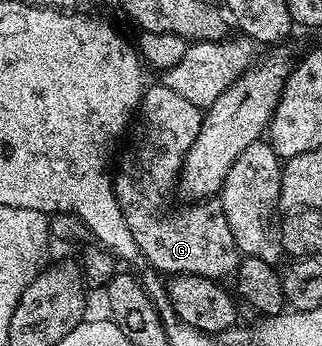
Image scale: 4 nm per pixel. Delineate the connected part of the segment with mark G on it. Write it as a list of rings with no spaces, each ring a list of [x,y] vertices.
[[[164,85],[147,86],[125,140],[126,152],[122,160],[120,155],[112,175],[114,196],[136,241],[139,256],[147,259],[153,270],[166,277],[199,275],[222,281],[225,275],[233,276],[237,272],[240,252],[221,206],[214,201],[194,201],[167,215],[162,212],[170,191],[172,195],[175,190],[184,157],[192,149],[196,133],[200,133],[202,116],[199,107],[180,97],[180,93]]]

